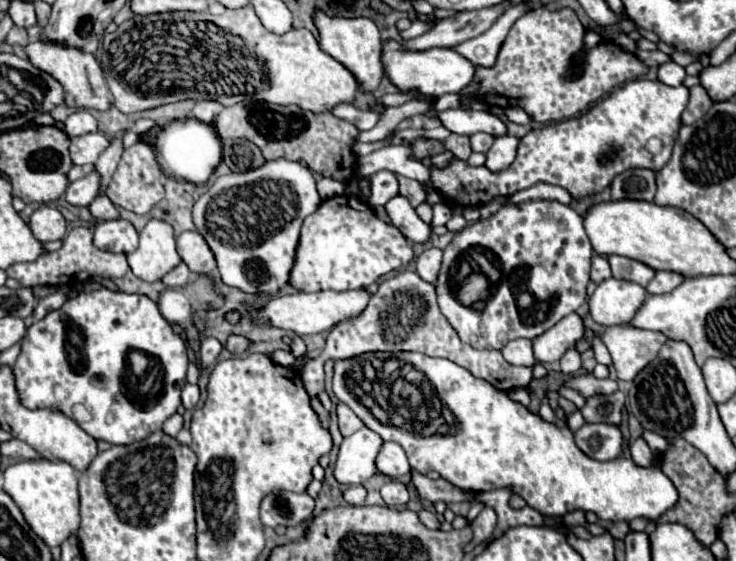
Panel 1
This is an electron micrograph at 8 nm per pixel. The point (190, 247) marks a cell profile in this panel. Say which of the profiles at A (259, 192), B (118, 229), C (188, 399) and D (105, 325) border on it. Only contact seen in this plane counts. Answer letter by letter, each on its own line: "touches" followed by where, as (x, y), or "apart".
A: touches (209, 248)
B: apart
C: apart
D: apart

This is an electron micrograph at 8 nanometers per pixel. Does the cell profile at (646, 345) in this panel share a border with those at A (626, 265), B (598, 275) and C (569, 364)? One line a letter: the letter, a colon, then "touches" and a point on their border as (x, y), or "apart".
A: apart
B: apart
C: apart

